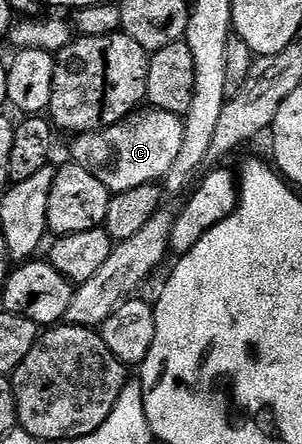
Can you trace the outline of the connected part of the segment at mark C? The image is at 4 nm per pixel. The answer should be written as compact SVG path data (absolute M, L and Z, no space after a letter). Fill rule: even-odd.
M153 107L139 108L112 127L95 133L77 134L70 145L73 164L84 167L84 171L92 171L92 175L111 194L161 182L184 144L182 123L183 118L179 114Z

